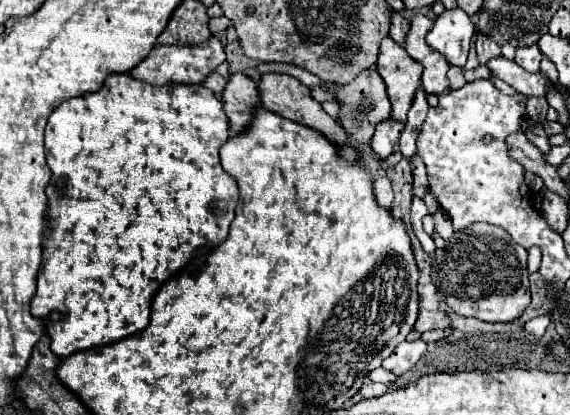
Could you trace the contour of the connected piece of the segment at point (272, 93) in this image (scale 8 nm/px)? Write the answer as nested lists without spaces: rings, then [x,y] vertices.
[[[264,73],[260,75],[258,79],[258,93],[260,93],[260,101],[266,109],[286,117],[286,119],[292,119],[292,121],[298,121],[306,127],[312,127],[320,133],[324,133],[326,137],[330,137],[332,141],[336,141],[342,149],[342,157],[346,159],[356,159],[356,149],[354,145],[348,141],[346,137],[346,131],[338,125],[336,119],[332,119],[324,109],[322,105],[310,95],[310,89],[306,85],[302,85],[296,77],[290,77],[290,75],[282,75],[282,73]]]

